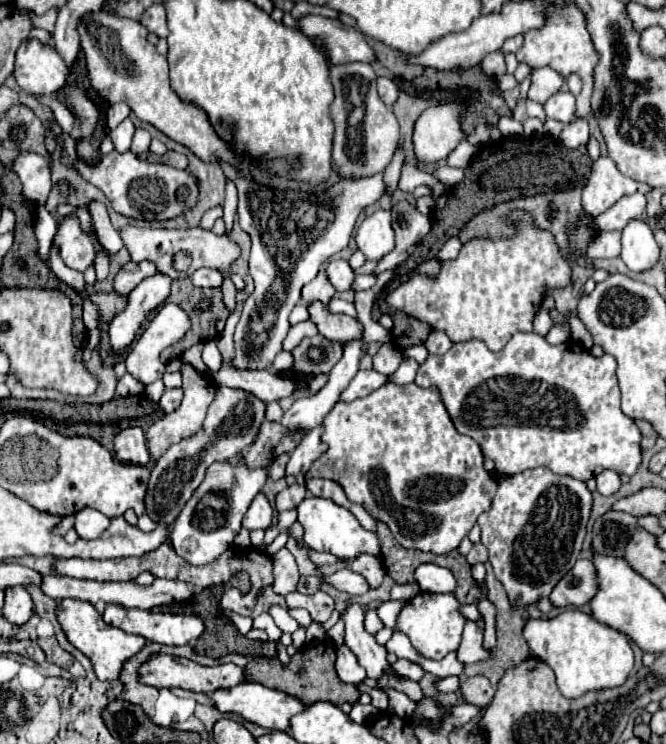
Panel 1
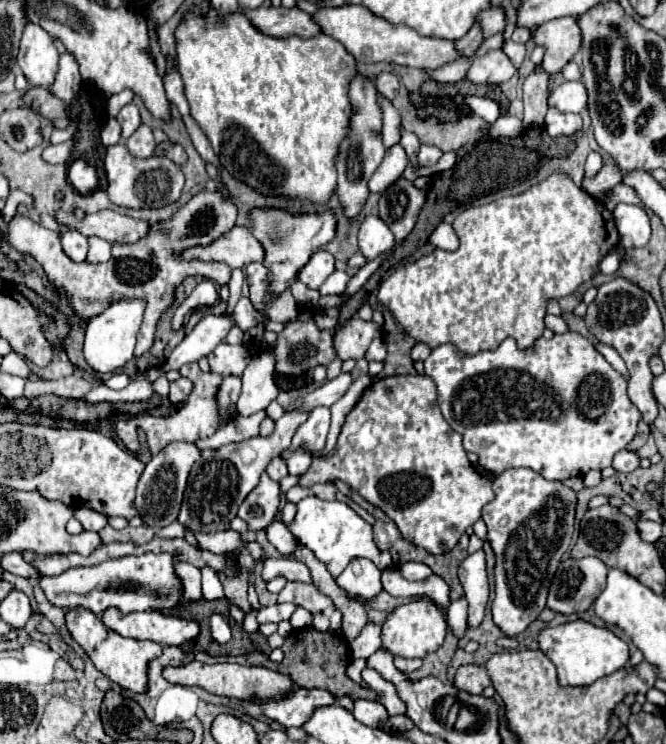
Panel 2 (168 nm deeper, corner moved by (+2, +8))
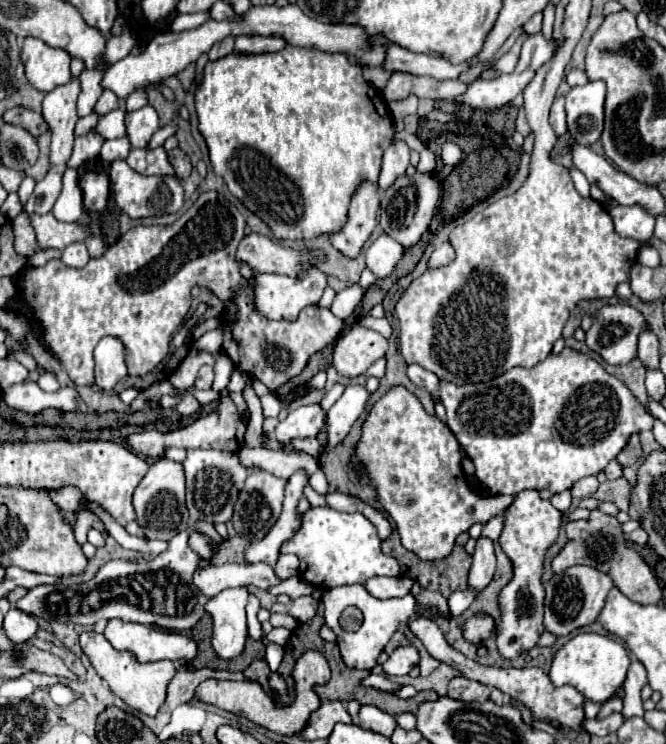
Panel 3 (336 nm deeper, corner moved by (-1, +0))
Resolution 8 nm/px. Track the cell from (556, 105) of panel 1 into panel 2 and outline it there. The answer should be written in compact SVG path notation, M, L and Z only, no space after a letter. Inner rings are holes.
M565 81L549 95L549 107L561 113L579 113L587 105L587 89L581 81Z

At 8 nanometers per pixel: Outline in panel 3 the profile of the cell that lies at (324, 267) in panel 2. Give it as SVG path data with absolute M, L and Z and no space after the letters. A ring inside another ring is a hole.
M308 267L306 273L298 277L286 277L286 275L266 275L266 273L252 273L254 279L254 307L260 315L272 319L272 321L294 321L298 313L308 307L316 305L322 297L322 291L326 289L326 275L318 267Z

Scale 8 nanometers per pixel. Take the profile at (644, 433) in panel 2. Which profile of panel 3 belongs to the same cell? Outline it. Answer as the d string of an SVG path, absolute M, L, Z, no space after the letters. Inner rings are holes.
M632 435L632 437L628 439L628 445L618 453L616 461L618 461L622 467L628 467L628 465L636 463L640 457L642 457L642 449L640 449L638 435Z

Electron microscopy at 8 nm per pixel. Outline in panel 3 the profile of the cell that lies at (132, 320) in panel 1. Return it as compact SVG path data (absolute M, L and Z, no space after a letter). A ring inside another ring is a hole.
M104 337L96 349L96 385L102 391L112 391L116 383L126 377L126 363L124 363L124 345L114 337Z

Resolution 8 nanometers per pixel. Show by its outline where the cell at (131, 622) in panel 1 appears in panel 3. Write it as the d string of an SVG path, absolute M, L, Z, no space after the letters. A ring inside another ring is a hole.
M110 619L106 629L104 629L104 637L110 641L110 645L114 649L132 653L140 663L162 661L162 659L170 659L170 661L188 659L188 661L192 661L196 657L196 643L194 643L194 639L190 639L190 637L186 637L182 633L164 631L164 629L156 629L156 627L150 627L150 625L124 623L120 619Z

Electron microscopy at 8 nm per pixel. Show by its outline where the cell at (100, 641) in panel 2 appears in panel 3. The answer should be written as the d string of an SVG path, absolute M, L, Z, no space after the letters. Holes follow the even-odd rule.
M94 631L80 635L80 647L88 655L96 673L110 685L114 695L118 695L128 707L132 707L148 717L154 717L158 713L158 709L166 701L166 687L172 681L172 677L176 675L176 667L172 661L138 663L136 657L132 657L130 653L124 653L124 651L116 651L104 635L94 633Z

